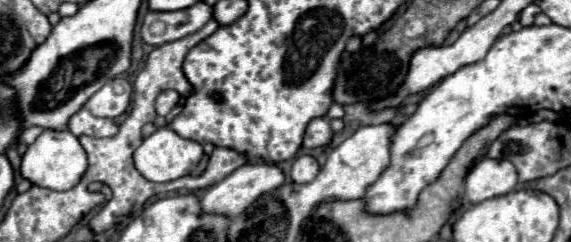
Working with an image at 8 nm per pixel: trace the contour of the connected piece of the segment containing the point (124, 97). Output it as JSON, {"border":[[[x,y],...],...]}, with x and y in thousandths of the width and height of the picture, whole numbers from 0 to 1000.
{"border":[[[200,322],[186,355],[179,355],[147,438],[179,488],[207,488],[221,463],[231,405],[231,347],[221,322]]]}

